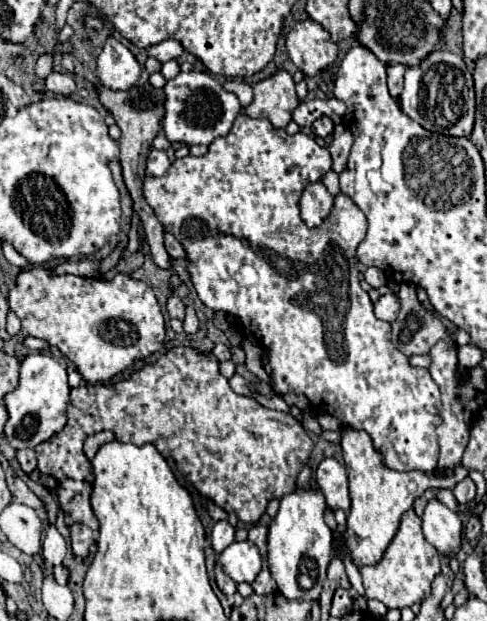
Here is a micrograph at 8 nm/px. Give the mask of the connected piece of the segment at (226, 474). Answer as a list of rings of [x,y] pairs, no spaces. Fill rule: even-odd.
[[[175,347],[167,351],[157,363],[145,365],[127,381],[119,381],[113,385],[83,385],[71,389],[67,425],[63,427],[63,431],[55,433],[51,439],[35,447],[39,461],[37,469],[45,475],[55,477],[57,481],[93,481],[93,467],[83,453],[83,441],[103,429],[111,429],[115,433],[115,439],[123,443],[131,441],[135,445],[155,445],[165,459],[175,461],[181,475],[189,483],[193,483],[201,495],[213,499],[227,513],[235,513],[243,523],[257,523],[271,499],[281,499],[295,489],[297,473],[313,451],[311,437],[291,413],[265,409],[257,401],[237,395],[229,387],[229,381],[219,373],[219,361],[215,359],[215,355],[197,353],[191,347]]]

